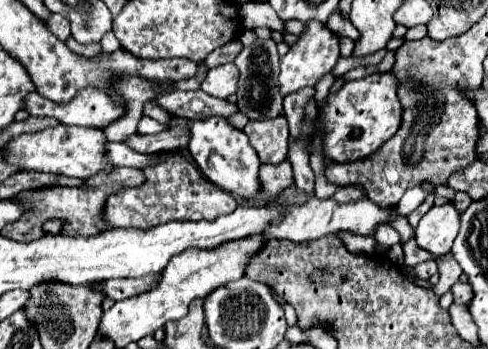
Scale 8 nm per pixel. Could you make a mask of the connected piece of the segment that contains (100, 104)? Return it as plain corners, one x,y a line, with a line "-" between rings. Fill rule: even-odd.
84,87
70,103
54,103
40,93
26,97
26,111
36,117
54,117
62,125
86,125
104,129
126,115
124,105
116,105
112,97
98,87

